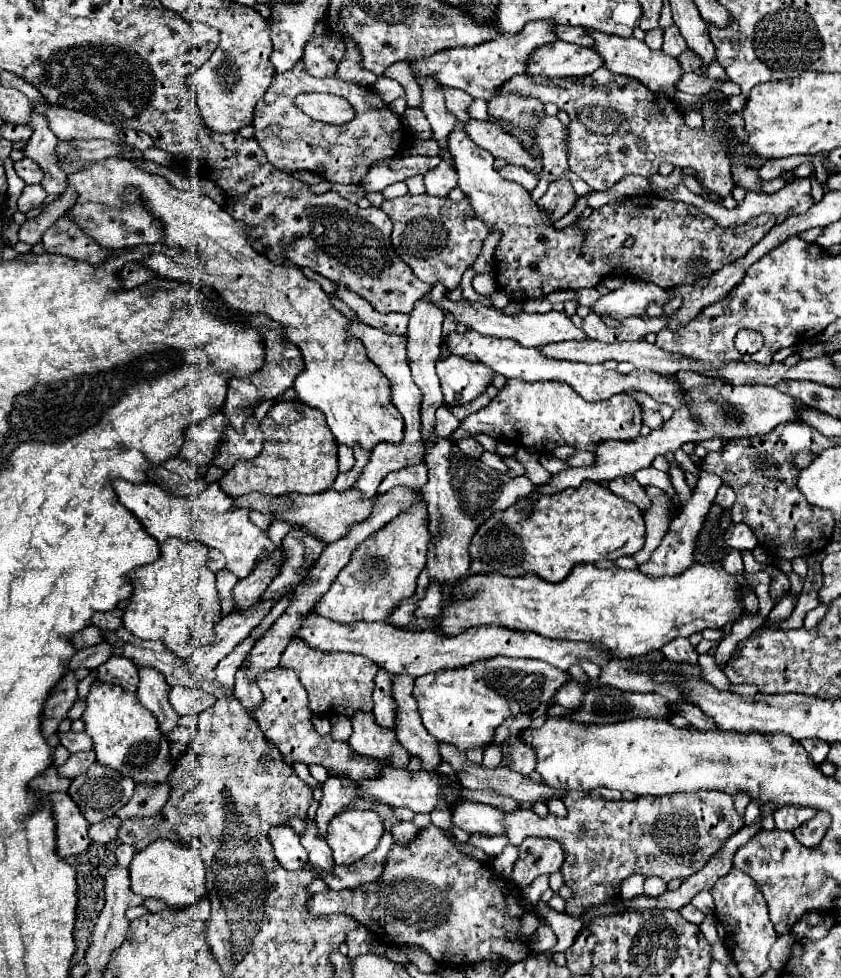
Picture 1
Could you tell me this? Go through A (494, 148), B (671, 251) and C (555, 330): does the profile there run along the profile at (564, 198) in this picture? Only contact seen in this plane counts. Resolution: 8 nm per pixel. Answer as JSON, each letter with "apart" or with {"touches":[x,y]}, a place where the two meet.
{"A":"apart","B":{"touches":[540,208]},"C":"apart"}

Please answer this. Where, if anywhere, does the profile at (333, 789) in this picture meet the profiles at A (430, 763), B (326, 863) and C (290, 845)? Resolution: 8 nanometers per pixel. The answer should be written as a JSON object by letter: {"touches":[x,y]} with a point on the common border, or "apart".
{"A":"apart","B":{"touches":[317,831]},"C":"apart"}

